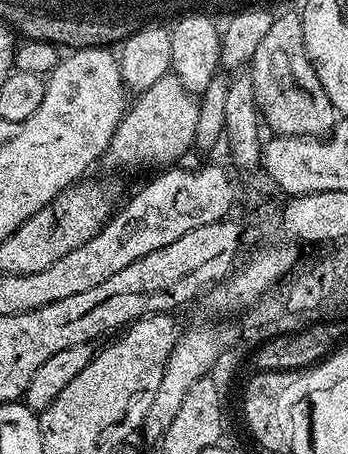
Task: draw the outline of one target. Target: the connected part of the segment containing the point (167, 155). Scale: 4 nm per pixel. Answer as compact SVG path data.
M168 73L161 81L153 81L134 96L135 104L123 112L123 119L107 147L105 163L123 171L135 171L148 163L154 169L167 169L180 162L179 158L194 144L199 99L188 92L175 74Z

